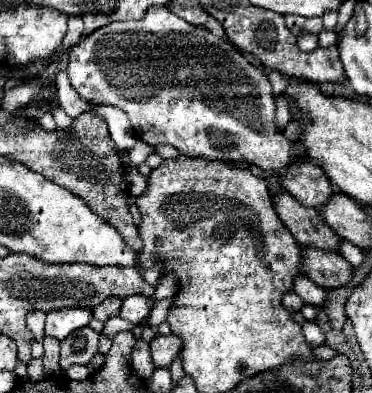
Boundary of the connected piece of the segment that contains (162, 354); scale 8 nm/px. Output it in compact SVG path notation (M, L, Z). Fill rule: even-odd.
M174 333L170 335L156 335L150 343L150 353L152 353L152 363L154 367L168 367L174 357L178 357L182 349L182 339L176 337Z

